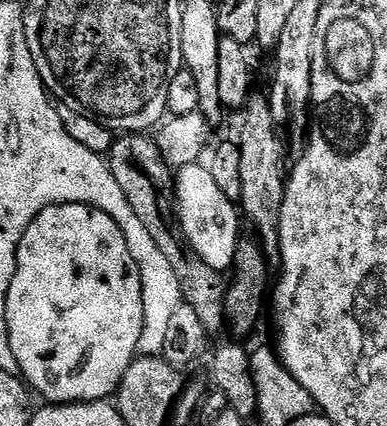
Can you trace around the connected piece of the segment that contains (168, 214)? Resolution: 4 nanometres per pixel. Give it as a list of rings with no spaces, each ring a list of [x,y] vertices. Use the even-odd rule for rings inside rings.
[[[127,133],[112,142],[109,162],[113,177],[117,177],[117,185],[121,185],[121,193],[125,193],[125,201],[133,205],[133,213],[149,229],[149,237],[157,241],[157,249],[165,253],[169,265],[173,265],[173,273],[177,273],[177,281],[181,285],[183,302],[188,303],[201,319],[201,325],[208,333],[215,333],[219,323],[225,319],[225,297],[229,286],[224,272],[205,265],[198,255],[187,246],[183,238],[183,228],[177,218],[175,201],[175,175],[173,168],[161,157],[161,149],[154,138],[143,133]]]

